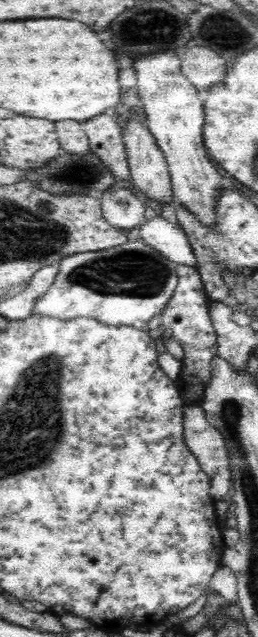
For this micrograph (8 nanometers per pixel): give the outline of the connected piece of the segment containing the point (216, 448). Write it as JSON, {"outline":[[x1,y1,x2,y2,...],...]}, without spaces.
{"outline":[[200,404,186,406,184,410,184,443,194,453,202,471,210,477,210,497,222,500,232,483,230,459,222,433,212,426]]}

